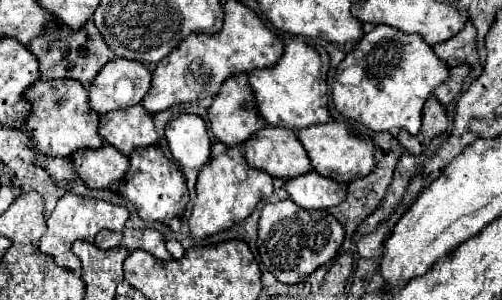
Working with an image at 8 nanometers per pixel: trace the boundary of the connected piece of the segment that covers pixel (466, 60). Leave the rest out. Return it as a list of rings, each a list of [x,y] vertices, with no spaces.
[[[467,20],[463,30],[457,36],[433,46],[433,52],[447,66],[457,66],[457,64],[471,64],[471,66],[475,66],[475,64],[479,64],[475,34],[477,32],[475,32],[473,24]]]

